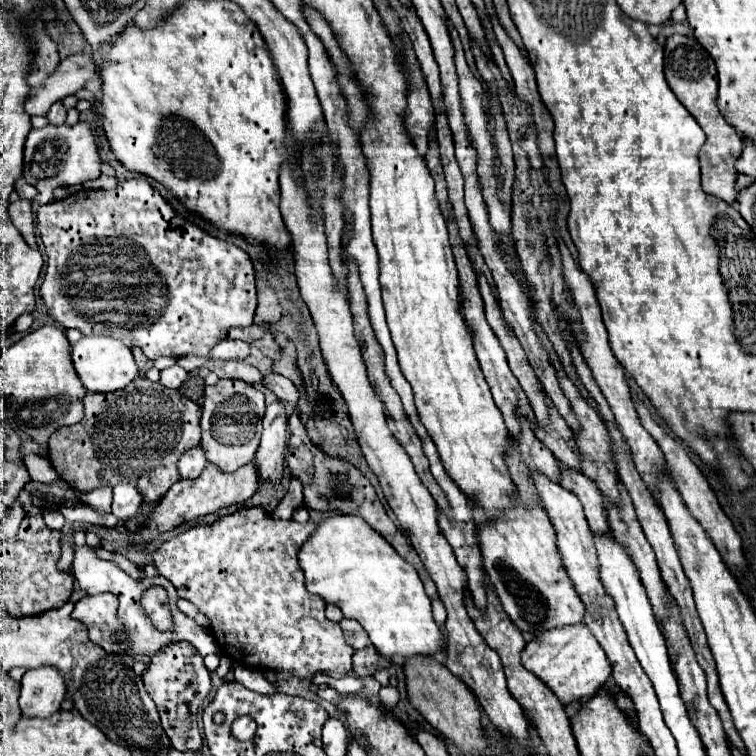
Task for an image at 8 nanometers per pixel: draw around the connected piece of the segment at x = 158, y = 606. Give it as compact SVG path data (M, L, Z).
M150 588L146 592L146 596L142 596L142 606L160 630L172 628L172 616L170 616L170 610L168 610L166 592L162 588Z

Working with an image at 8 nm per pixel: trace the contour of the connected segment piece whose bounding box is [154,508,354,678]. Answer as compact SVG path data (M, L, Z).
M260 508L240 510L232 516L220 518L208 526L192 526L186 534L164 542L154 552L154 566L166 576L180 598L190 600L208 618L210 630L218 644L224 646L226 656L236 664L250 668L286 670L300 678L316 672L352 672L352 654L340 630L340 624L324 616L324 600L310 594L304 586L304 574L298 564L298 550L314 532L316 524L298 524L294 520L274 520Z

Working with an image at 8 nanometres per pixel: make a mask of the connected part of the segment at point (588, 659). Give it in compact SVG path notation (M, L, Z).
M584 624L554 628L544 632L538 640L530 640L526 650L522 650L520 662L528 672L538 676L564 706L590 698L612 674L612 666L604 650Z

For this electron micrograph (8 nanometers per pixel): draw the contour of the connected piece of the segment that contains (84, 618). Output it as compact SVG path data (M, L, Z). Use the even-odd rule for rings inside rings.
M98 594L98 596L84 596L76 602L72 618L86 624L88 638L112 654L122 654L128 644L126 632L120 626L116 616L118 612L118 598L114 594Z

